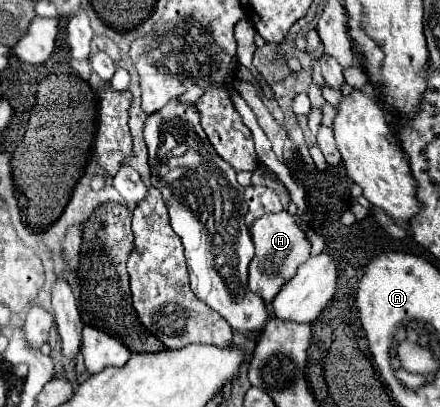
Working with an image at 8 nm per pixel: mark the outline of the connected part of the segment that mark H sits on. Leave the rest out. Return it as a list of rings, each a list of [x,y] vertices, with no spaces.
[[[281,210],[277,214],[267,214],[257,218],[249,228],[251,240],[255,244],[255,256],[249,264],[249,290],[255,292],[265,300],[265,304],[271,304],[273,298],[279,294],[283,284],[291,280],[297,272],[297,268],[309,258],[311,244],[305,236],[305,232],[297,226],[295,216],[287,210]]]

